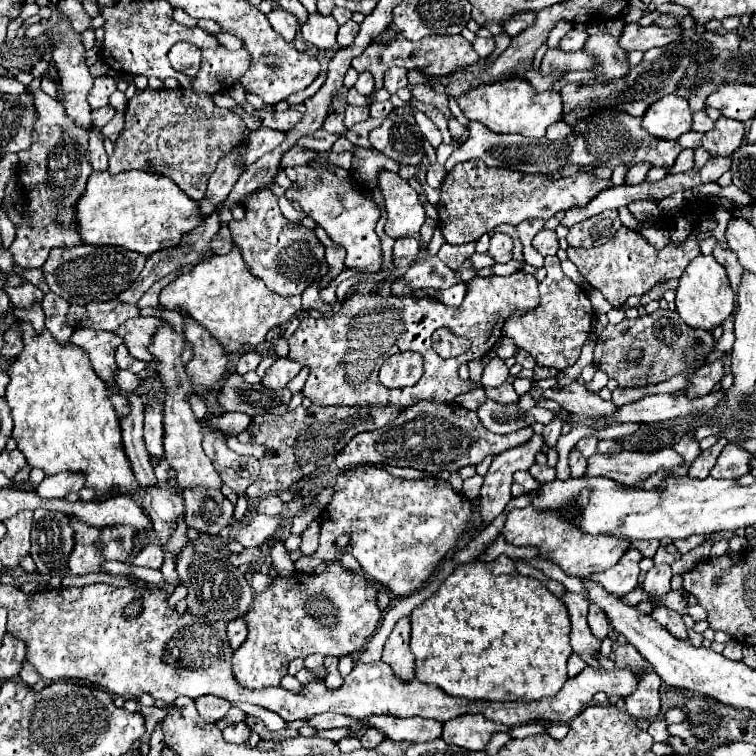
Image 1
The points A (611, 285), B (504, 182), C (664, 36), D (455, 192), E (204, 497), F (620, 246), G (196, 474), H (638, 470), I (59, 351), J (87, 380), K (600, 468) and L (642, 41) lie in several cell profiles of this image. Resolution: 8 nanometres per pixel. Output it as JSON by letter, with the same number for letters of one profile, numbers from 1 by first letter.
{"A":1,"B":2,"C":3,"D":2,"E":4,"F":1,"G":5,"H":6,"I":7,"J":7,"K":6,"L":3}

